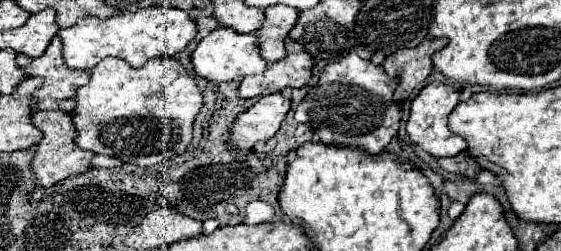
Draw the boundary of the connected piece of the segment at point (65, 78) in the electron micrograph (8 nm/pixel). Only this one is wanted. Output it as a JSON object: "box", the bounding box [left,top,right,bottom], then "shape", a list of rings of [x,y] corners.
{"box":[16,35,90,101],"shape":[[[58,35],[50,41],[48,49],[38,59],[18,55],[16,61],[24,69],[24,73],[44,77],[44,85],[34,95],[36,101],[72,99],[72,97],[76,97],[76,91],[90,81],[90,71],[86,71],[86,69],[84,71],[82,69],[70,69],[64,63],[62,39]]]}

